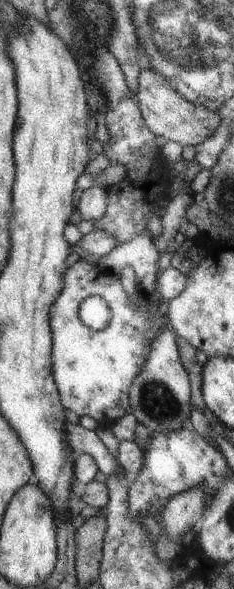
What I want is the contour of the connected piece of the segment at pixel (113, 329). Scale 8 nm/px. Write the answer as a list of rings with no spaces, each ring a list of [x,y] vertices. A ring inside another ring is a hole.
[[[75,261],[68,266],[62,278],[62,290],[50,304],[48,326],[51,334],[50,372],[60,404],[76,416],[94,418],[98,425],[113,424],[129,412],[128,389],[134,375],[138,374],[159,326],[152,322],[154,297],[144,296],[136,304],[128,300],[116,276],[90,265],[86,261]],[[98,295],[110,310],[110,322],[106,328],[95,331],[86,328],[78,318],[78,306],[84,298]]]

